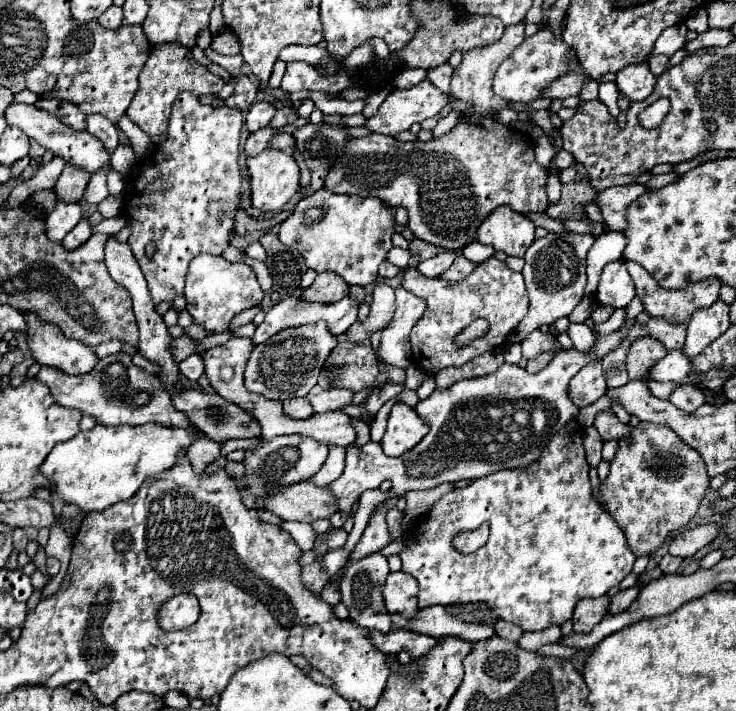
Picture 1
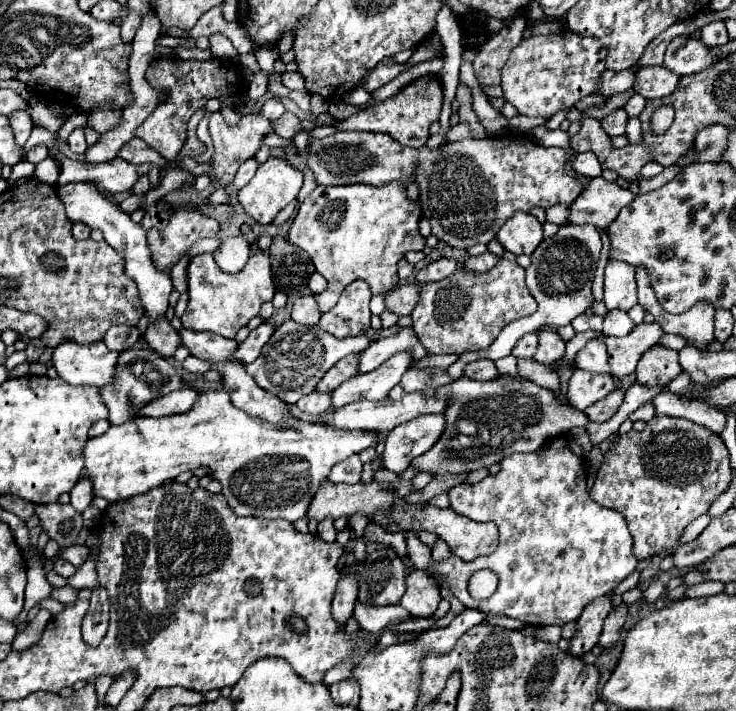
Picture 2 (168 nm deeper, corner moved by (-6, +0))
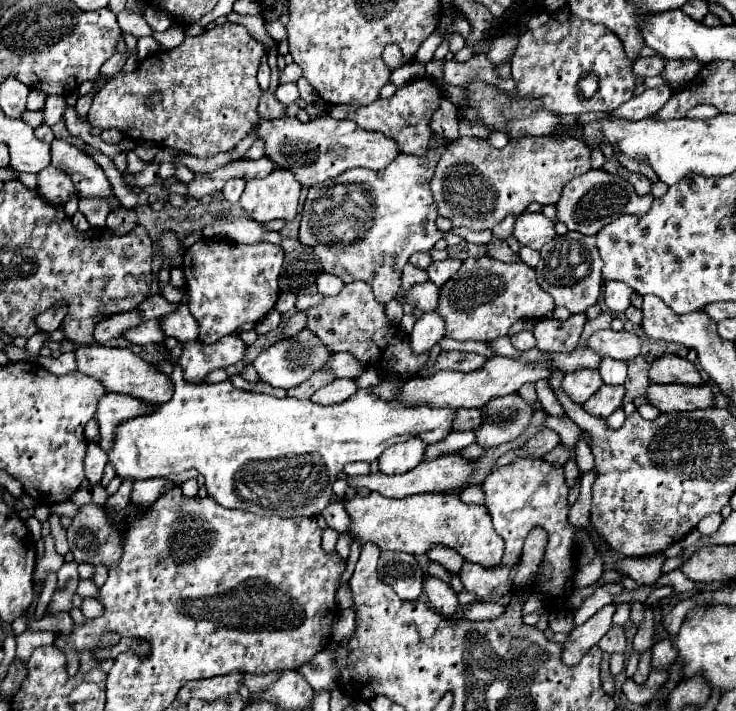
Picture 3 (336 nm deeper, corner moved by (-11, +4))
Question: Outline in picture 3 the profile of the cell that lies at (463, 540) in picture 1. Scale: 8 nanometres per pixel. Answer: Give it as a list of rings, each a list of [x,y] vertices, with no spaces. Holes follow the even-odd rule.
[[[370,493],[368,497],[344,497],[342,503],[350,515],[350,527],[346,533],[352,541],[360,541],[360,547],[370,541],[378,545],[380,551],[424,555],[434,545],[442,545],[458,551],[466,561],[478,563],[484,569],[492,569],[502,561],[504,539],[496,533],[486,505],[462,503],[458,493],[422,493],[404,499],[390,499],[380,493]]]

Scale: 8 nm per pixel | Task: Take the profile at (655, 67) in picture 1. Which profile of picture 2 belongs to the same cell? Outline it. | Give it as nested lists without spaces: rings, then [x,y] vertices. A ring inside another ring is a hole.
[[[675,37],[667,45],[663,67],[673,71],[675,75],[689,75],[713,65],[717,59],[719,57],[711,55],[711,49],[705,47],[701,39]]]

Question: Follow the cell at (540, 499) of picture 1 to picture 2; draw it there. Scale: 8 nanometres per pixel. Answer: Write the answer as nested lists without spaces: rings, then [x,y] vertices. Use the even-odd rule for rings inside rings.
[[[555,437],[545,443],[535,453],[513,455],[499,463],[497,475],[487,475],[483,481],[475,485],[457,485],[449,495],[449,507],[455,513],[467,515],[473,521],[495,521],[499,527],[499,545],[487,557],[477,557],[467,563],[455,555],[445,561],[431,559],[429,569],[437,587],[441,589],[447,583],[449,591],[469,609],[483,609],[483,613],[501,613],[523,623],[545,627],[559,625],[563,627],[569,621],[577,621],[583,607],[597,597],[609,595],[629,573],[637,567],[637,557],[633,555],[633,537],[627,529],[627,521],[623,521],[621,513],[613,509],[601,507],[589,499],[587,493],[587,467],[585,459],[575,455],[569,447],[567,437]],[[489,569],[497,573],[499,585],[497,591],[483,601],[477,601],[469,595],[467,585],[475,571]]]

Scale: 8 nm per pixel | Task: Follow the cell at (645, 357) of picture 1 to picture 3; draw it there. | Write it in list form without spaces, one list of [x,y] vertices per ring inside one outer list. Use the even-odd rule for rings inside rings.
[[[664,355],[656,359],[648,371],[652,383],[682,383],[682,385],[700,385],[702,377],[698,367],[688,359],[678,355]]]

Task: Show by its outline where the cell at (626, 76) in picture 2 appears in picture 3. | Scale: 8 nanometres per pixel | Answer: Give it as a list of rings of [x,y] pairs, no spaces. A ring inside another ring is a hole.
[[[652,55],[652,57],[638,57],[634,61],[634,73],[638,77],[652,77],[652,75],[660,75],[664,71],[666,65],[666,57],[660,55]]]

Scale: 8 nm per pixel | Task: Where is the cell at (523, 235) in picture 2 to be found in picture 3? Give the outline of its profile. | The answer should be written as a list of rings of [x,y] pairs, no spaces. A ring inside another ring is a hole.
[[[522,213],[516,221],[514,237],[520,241],[520,245],[540,249],[556,237],[554,221],[546,219],[542,213]]]

